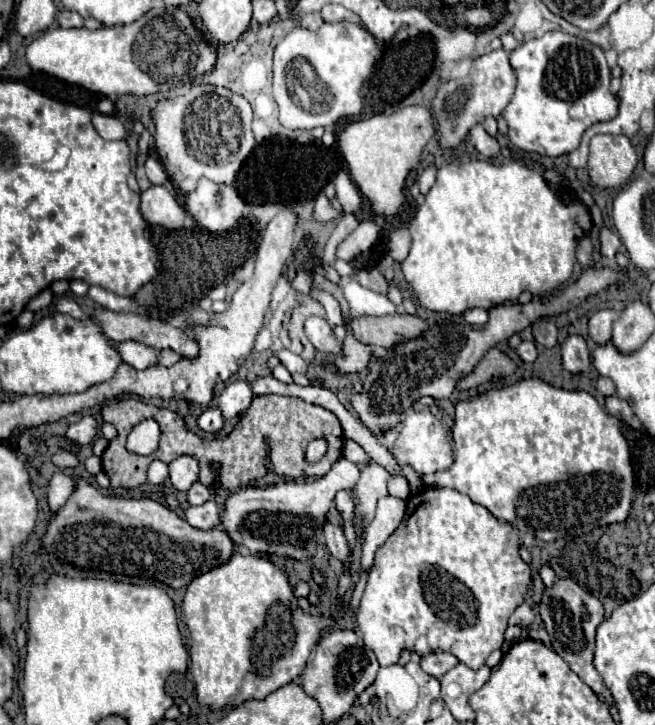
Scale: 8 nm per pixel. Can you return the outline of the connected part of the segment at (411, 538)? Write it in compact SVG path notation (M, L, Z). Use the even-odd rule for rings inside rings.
M424 488L418 494L412 494L408 498L408 508L414 508L410 514L404 516L402 524L396 528L394 534L388 536L388 540L376 550L376 558L374 558L374 566L368 574L368 582L366 582L366 590L362 594L362 602L356 614L358 620L358 628L362 632L364 644L368 644L368 648L372 648L372 652L376 654L378 662L382 666L390 666L396 664L400 660L400 654L404 650L410 650L416 656L426 656L432 652L450 652L454 654L460 662L464 662L470 668L480 668L486 664L486 658L490 656L492 650L502 648L504 642L504 632L508 628L508 618L512 614L512 610L516 606L520 606L530 590L532 584L532 570L526 562L522 562L520 558L520 540L518 540L518 532L516 528L512 528L510 524L500 524L484 506L474 504L466 494L454 490L454 488Z

